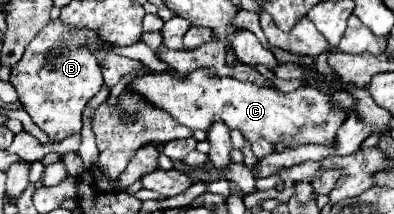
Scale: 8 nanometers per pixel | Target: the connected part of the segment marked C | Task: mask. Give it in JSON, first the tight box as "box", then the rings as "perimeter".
{"box":[128,68,346,148],"perimeter":[[[208,68],[192,70],[186,76],[176,74],[144,74],[128,84],[128,90],[148,104],[168,112],[178,124],[192,130],[204,130],[210,120],[222,120],[228,128],[240,130],[250,142],[258,136],[276,144],[282,134],[294,136],[294,148],[300,144],[326,144],[332,146],[334,132],[346,116],[330,106],[330,96],[314,86],[300,86],[292,92],[282,92],[274,84],[258,86],[230,76],[216,76]]]}

